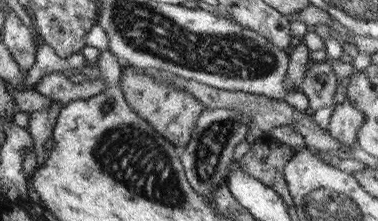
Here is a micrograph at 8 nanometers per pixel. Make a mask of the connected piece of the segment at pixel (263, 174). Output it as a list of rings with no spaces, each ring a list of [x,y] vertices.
[[[257,132],[257,139],[250,143],[249,150],[241,157],[239,166],[250,177],[273,189],[288,205],[292,205],[287,185],[283,178],[283,165],[293,156],[295,149],[277,142],[274,138]]]

